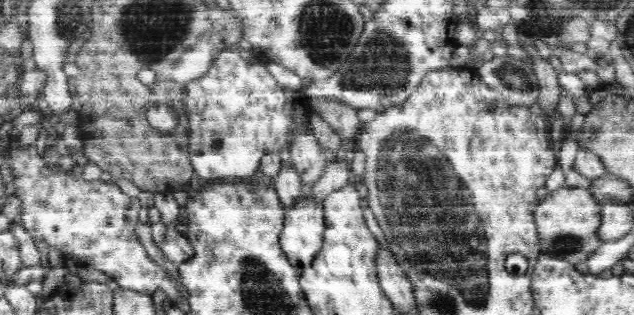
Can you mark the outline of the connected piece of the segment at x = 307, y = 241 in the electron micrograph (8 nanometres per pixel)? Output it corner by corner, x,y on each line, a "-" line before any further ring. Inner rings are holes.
300,201
285,210
279,244
296,271
309,269
324,243
323,204

